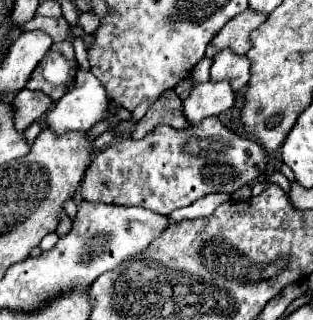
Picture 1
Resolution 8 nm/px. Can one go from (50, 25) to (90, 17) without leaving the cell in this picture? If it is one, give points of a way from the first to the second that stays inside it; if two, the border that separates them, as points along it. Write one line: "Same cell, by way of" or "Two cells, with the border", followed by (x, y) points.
Two cells, with the border (78, 25), (81, 26), (84, 32), (87, 32), (88, 34), (93, 34)

